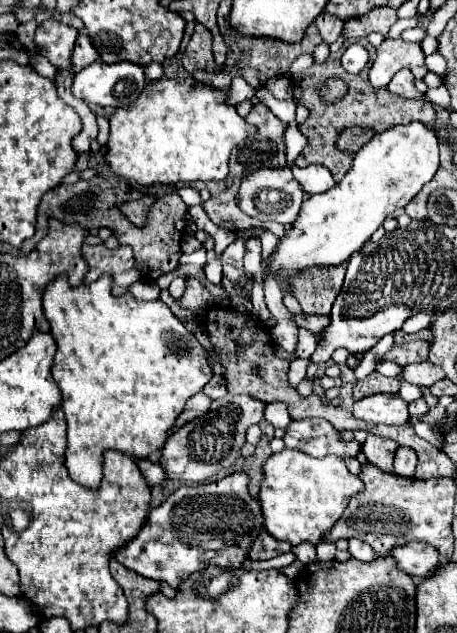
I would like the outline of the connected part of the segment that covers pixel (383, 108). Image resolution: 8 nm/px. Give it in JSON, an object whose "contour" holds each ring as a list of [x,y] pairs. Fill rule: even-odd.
{"contour":[[[359,38],[359,44],[363,44],[367,50],[369,50],[369,64],[365,66],[365,70],[357,76],[345,72],[341,68],[341,54],[345,52],[345,48],[349,44],[355,44],[353,40],[345,40],[345,44],[341,46],[339,52],[335,52],[327,62],[325,66],[319,66],[317,72],[313,74],[307,74],[303,78],[299,78],[293,94],[295,94],[295,102],[297,104],[303,104],[305,108],[309,108],[309,118],[299,124],[299,130],[303,136],[307,136],[307,146],[303,148],[303,152],[297,156],[295,164],[299,168],[305,168],[309,164],[321,164],[325,166],[331,174],[333,174],[333,180],[339,182],[345,172],[349,170],[351,162],[353,162],[353,154],[345,154],[337,148],[337,138],[339,134],[345,130],[345,128],[351,128],[351,126],[361,126],[361,128],[371,128],[375,132],[383,132],[395,124],[407,124],[407,122],[413,122],[413,120],[419,120],[427,126],[433,126],[433,120],[435,120],[435,108],[433,104],[427,100],[427,98],[417,98],[417,100],[409,100],[409,98],[403,98],[403,96],[397,96],[397,94],[391,94],[387,88],[373,88],[369,78],[367,78],[367,72],[371,68],[371,62],[375,60],[377,56],[377,50],[371,46],[371,42],[367,38]],[[329,78],[341,78],[345,84],[347,84],[347,92],[337,100],[337,102],[325,102],[321,98],[321,90],[325,88],[325,82]]]}

